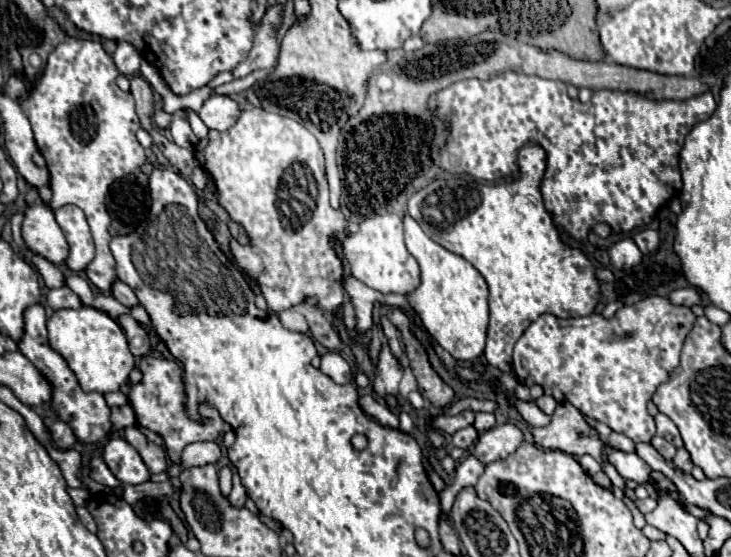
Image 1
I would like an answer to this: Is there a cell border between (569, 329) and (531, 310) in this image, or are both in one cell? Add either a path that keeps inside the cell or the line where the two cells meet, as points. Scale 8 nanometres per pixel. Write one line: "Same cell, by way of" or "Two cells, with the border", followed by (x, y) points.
Two cells, with the border (512, 362), (512, 353), (514, 352), (517, 340), (539, 316), (549, 313), (559, 318), (569, 319), (570, 317), (588, 316), (597, 311)

